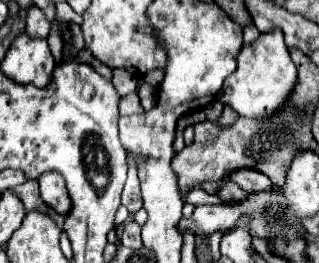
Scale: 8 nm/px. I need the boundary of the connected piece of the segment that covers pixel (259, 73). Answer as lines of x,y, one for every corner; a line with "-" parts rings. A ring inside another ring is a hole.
276,28
274,32
260,34
260,38
254,44
242,48
238,56
238,68
234,74
226,78
226,84
222,86
222,94
218,94
218,100
232,106
244,118
252,120
272,118
286,106
296,84
298,84
298,70
292,62
282,32
278,32

